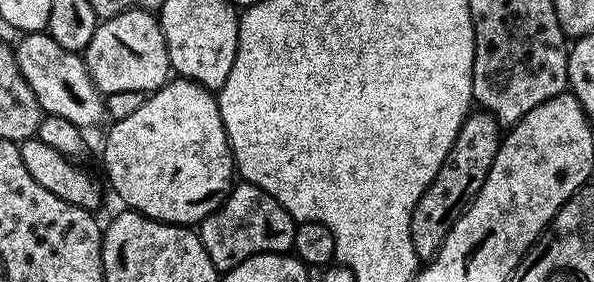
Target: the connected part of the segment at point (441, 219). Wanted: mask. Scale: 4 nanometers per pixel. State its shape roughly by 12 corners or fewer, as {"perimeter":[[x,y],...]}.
{"perimeter":[[469,113],[410,216],[431,260],[479,194],[500,147],[494,115]]}

